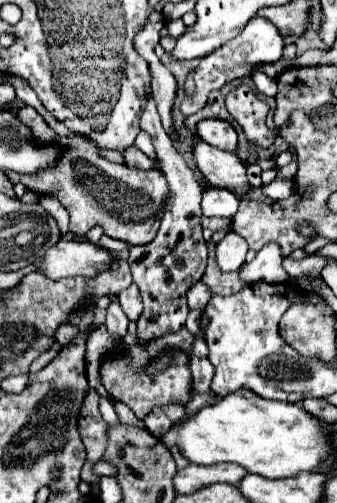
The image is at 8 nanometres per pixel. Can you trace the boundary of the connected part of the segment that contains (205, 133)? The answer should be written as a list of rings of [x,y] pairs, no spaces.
[[[201,120],[197,124],[197,134],[203,142],[215,148],[221,148],[227,152],[235,152],[237,148],[237,132],[225,120]]]

